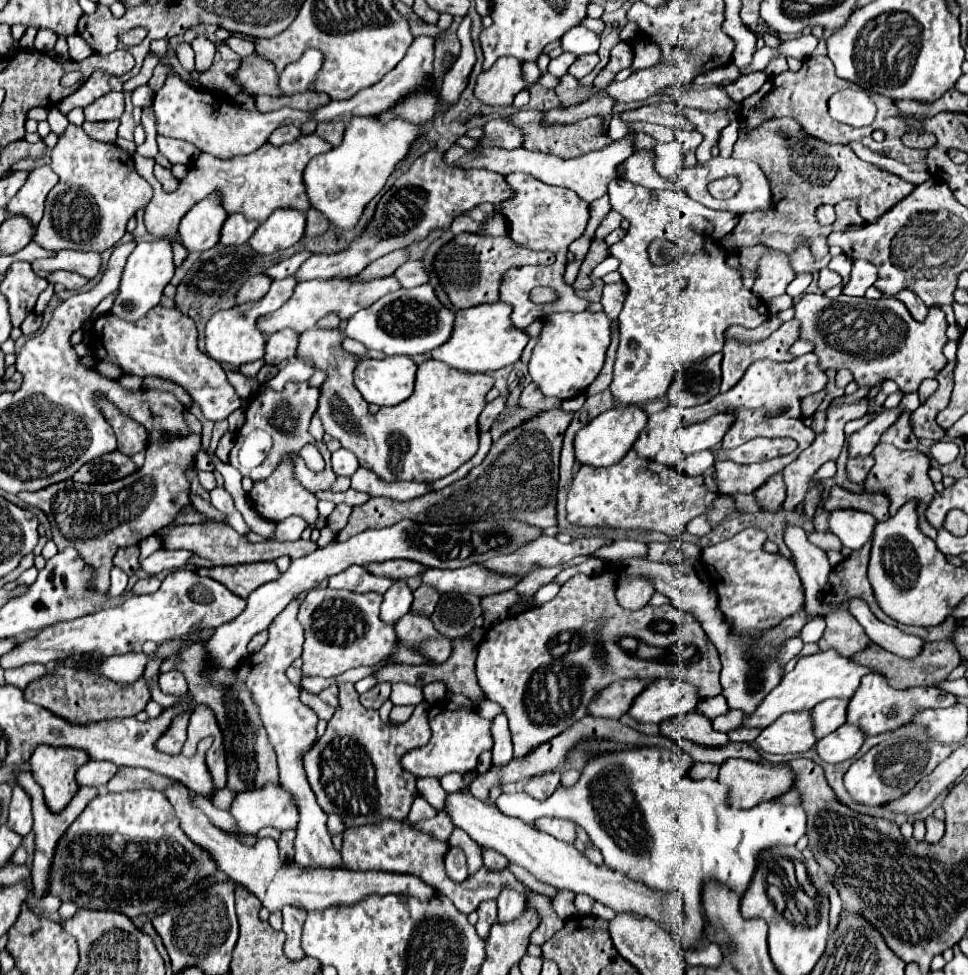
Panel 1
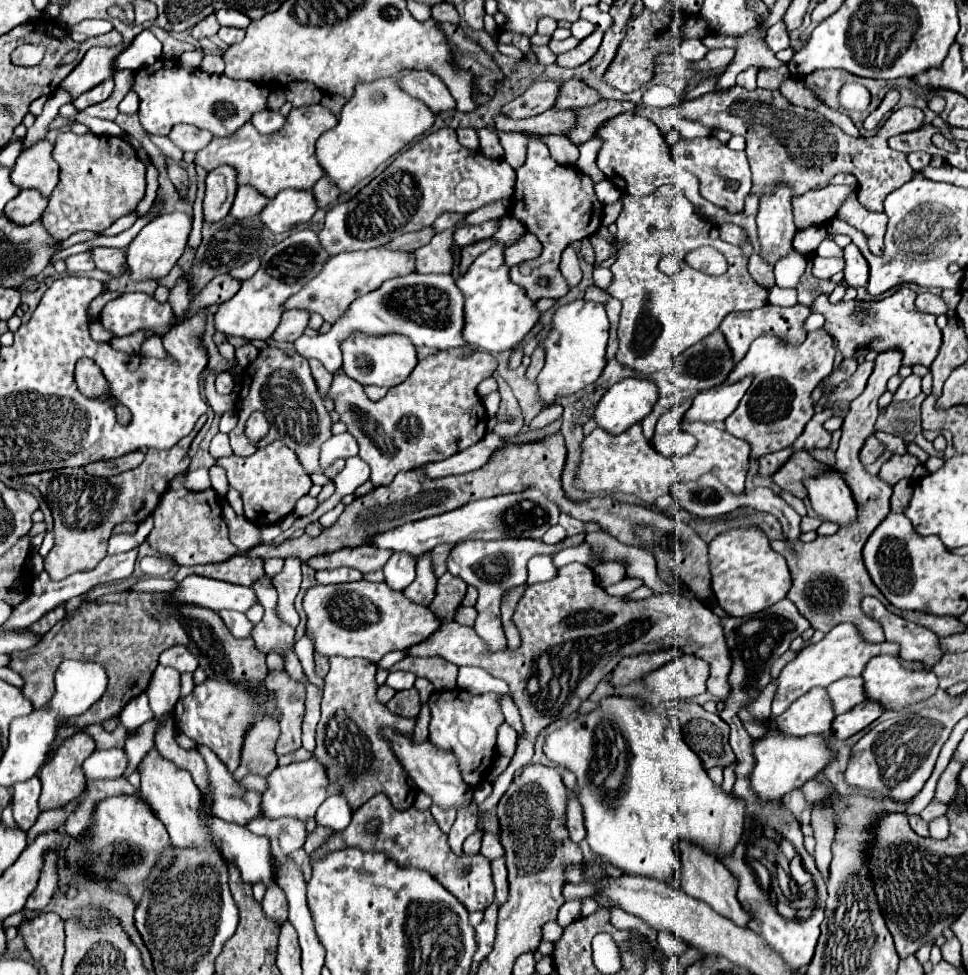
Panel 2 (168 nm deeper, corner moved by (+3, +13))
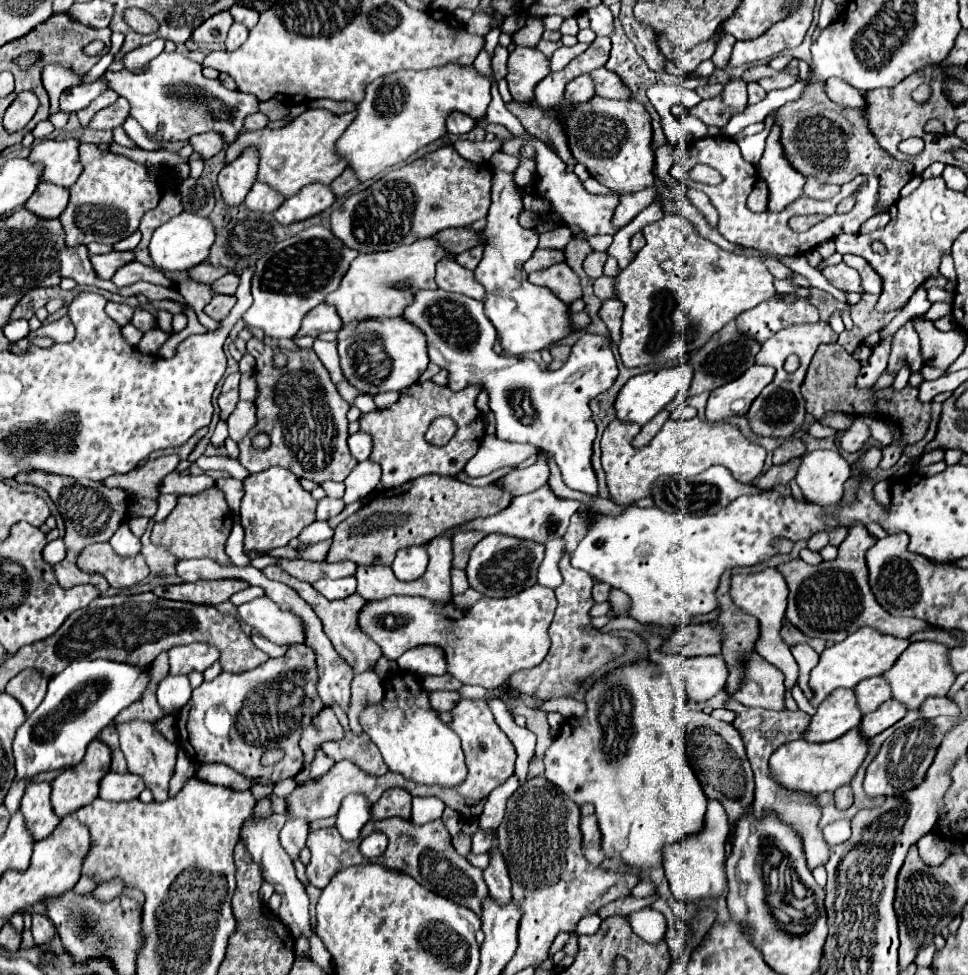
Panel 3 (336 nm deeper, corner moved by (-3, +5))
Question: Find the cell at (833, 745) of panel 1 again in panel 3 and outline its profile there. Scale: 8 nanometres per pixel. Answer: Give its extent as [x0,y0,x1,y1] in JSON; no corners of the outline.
[858,700,906,738]

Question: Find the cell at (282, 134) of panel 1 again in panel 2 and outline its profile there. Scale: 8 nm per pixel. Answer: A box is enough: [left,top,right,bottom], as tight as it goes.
[250,110,286,134]

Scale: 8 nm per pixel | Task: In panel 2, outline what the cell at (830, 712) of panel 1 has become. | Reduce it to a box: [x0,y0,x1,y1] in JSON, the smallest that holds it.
[828,676,866,714]

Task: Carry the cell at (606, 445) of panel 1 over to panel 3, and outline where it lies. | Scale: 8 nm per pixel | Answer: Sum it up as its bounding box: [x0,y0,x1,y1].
[614,364,692,426]

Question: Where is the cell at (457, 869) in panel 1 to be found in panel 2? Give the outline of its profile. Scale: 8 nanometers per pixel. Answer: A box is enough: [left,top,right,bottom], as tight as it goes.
[448,800,478,856]

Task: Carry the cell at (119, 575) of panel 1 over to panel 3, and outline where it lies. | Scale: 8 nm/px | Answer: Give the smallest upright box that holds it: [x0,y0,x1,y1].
[110,522,142,556]

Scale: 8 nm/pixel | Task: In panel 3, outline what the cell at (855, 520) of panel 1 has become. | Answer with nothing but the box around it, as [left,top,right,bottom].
[796,450,850,508]

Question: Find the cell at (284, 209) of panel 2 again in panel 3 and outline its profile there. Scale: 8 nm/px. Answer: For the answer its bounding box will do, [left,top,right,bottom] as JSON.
[274,184,334,226]

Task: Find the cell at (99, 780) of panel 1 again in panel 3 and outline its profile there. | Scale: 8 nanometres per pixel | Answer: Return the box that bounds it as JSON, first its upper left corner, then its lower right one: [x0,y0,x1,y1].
[100,772,144,802]

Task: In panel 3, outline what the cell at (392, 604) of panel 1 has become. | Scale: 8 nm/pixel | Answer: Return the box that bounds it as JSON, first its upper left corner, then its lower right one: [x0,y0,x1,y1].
[392,546,428,582]

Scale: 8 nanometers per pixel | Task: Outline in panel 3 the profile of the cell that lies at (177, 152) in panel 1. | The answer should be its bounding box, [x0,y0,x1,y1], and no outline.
[188,132,224,160]

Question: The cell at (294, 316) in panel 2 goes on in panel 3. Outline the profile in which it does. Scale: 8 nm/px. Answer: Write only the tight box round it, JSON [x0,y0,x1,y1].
[298,304,342,338]

